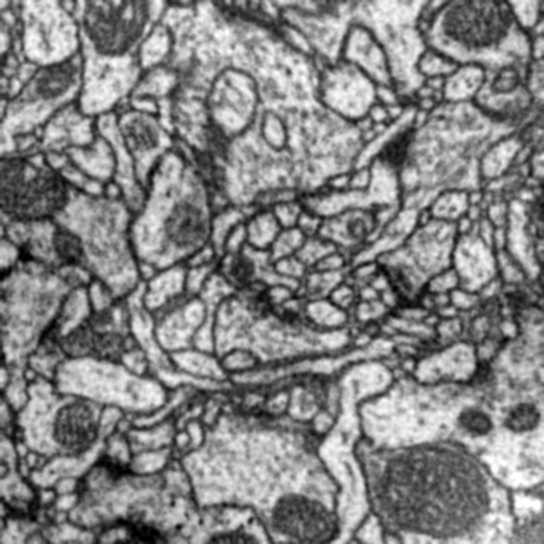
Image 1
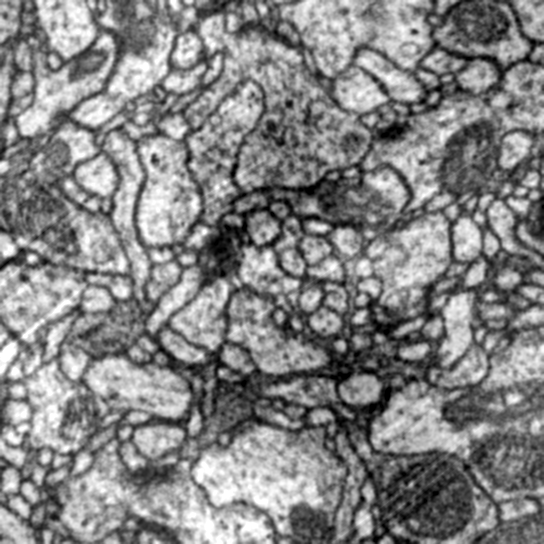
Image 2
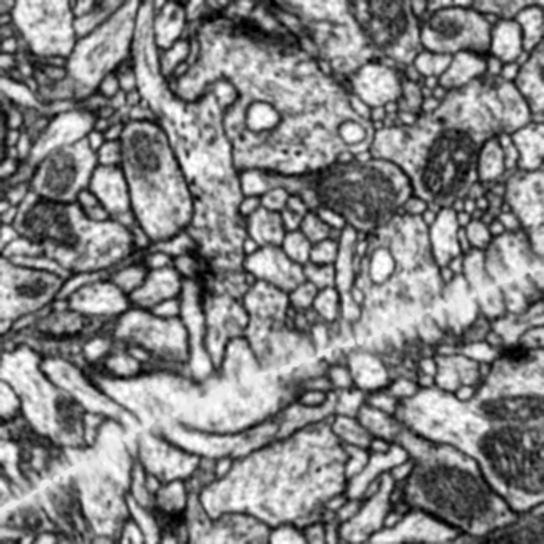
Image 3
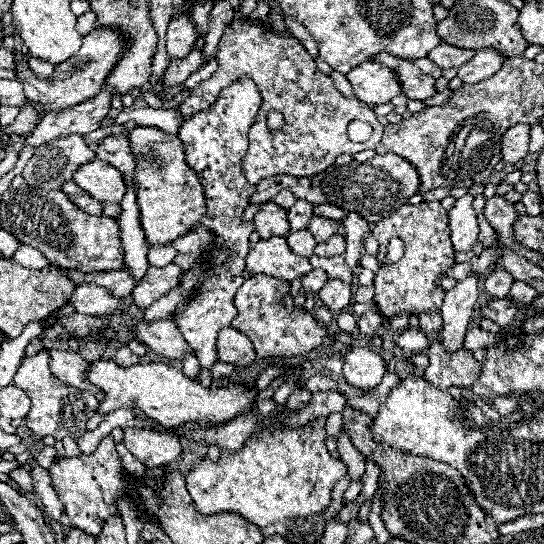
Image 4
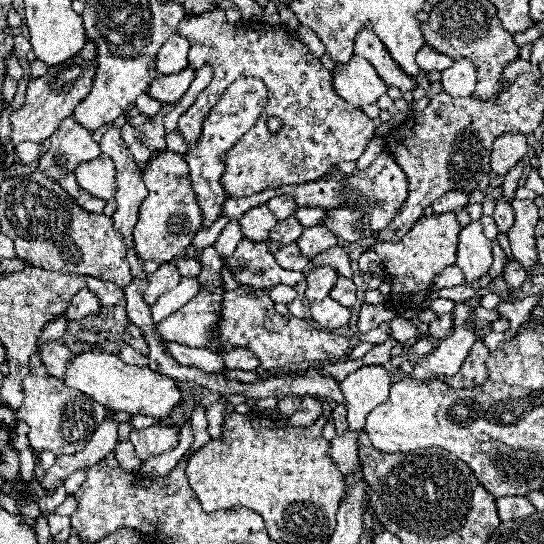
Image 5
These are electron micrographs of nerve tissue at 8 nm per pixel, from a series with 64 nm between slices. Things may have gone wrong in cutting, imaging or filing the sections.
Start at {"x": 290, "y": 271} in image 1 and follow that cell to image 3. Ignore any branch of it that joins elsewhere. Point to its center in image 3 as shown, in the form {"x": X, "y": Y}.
{"x": 297, "y": 247}

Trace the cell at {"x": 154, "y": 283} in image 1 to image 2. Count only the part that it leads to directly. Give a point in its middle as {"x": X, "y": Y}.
{"x": 162, "y": 276}

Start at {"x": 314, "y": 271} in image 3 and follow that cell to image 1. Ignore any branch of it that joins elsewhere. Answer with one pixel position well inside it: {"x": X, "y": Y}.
{"x": 342, "y": 295}

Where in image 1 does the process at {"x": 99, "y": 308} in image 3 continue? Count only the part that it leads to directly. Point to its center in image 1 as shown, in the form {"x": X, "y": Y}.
{"x": 78, "y": 309}

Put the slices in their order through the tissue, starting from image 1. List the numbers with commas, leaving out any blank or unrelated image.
1, 5, 2, 4, 3

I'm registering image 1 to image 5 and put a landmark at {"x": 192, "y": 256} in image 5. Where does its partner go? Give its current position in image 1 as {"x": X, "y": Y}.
{"x": 199, "y": 260}

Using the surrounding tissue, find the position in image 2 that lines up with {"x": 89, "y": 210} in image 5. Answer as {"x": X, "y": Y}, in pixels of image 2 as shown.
{"x": 84, "y": 204}

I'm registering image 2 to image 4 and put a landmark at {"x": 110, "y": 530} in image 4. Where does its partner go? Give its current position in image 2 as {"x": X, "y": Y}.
{"x": 110, "y": 537}

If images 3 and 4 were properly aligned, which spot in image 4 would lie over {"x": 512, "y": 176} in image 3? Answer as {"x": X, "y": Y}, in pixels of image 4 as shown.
{"x": 537, "y": 155}

